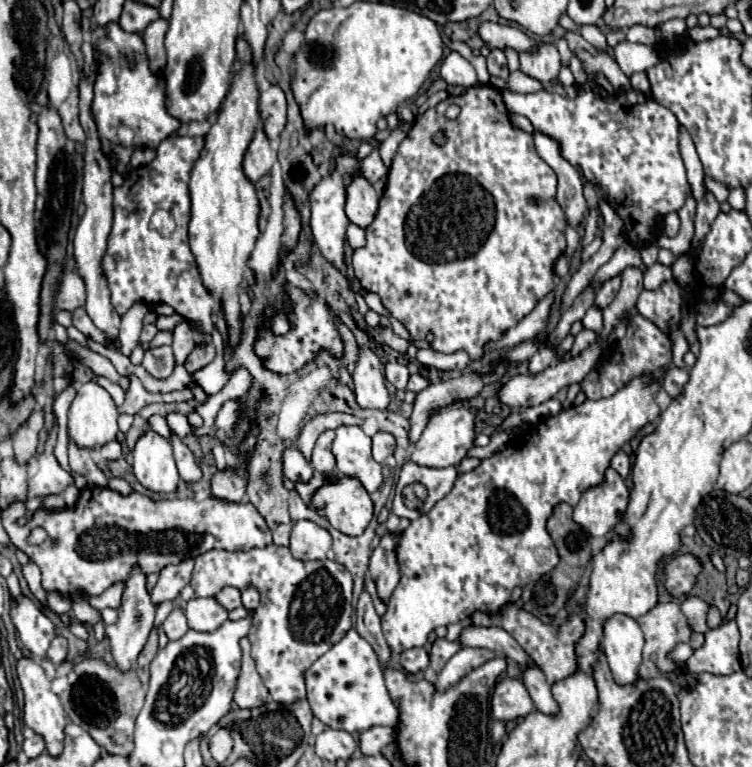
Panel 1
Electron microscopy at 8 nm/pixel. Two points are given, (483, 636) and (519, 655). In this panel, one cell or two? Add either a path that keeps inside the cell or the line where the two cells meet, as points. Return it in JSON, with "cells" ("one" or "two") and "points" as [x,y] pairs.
{"cells":"one","points":[[503,641]]}

